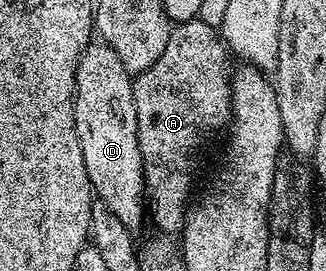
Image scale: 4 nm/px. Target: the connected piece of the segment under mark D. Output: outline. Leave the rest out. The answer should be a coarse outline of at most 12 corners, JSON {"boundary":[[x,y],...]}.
{"boundary":[[102,41],[75,70],[92,192],[145,223],[131,72]]}

